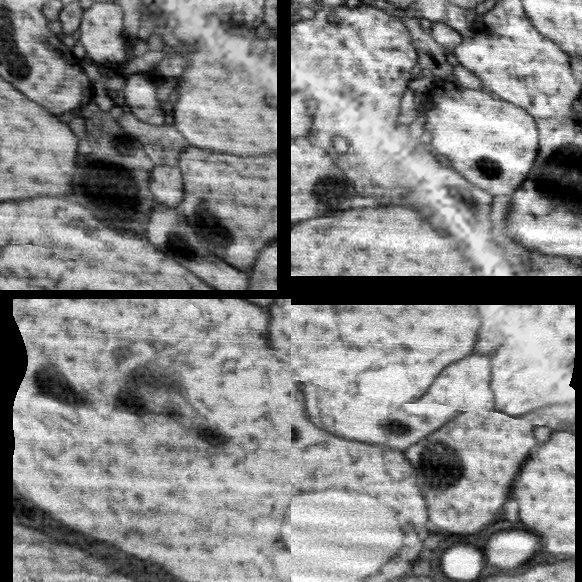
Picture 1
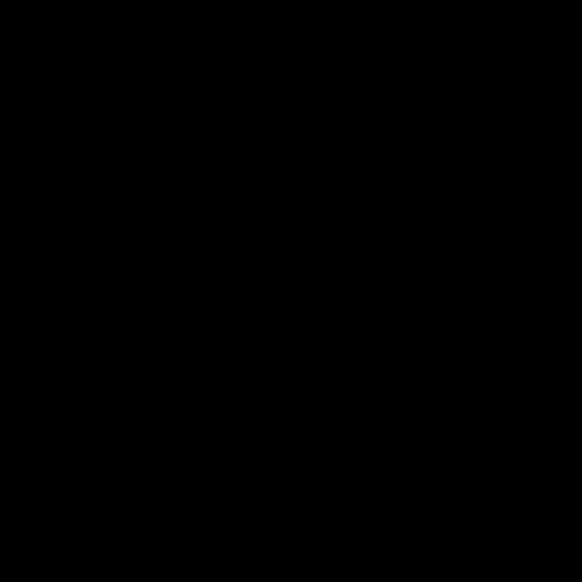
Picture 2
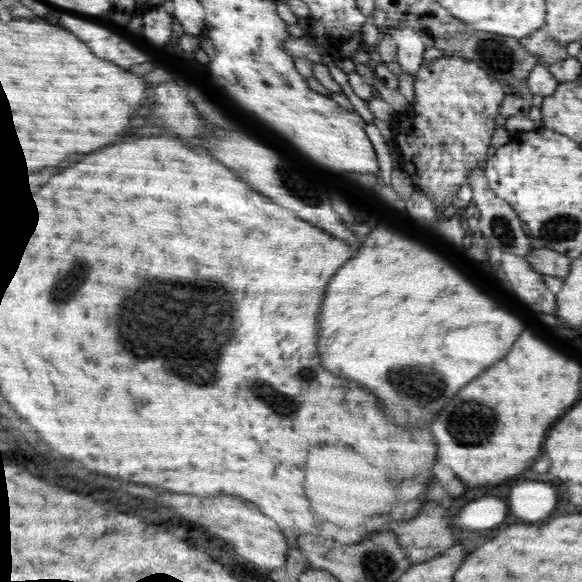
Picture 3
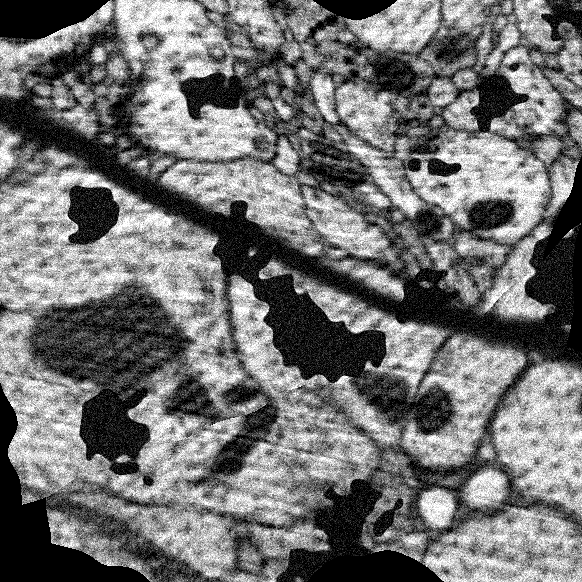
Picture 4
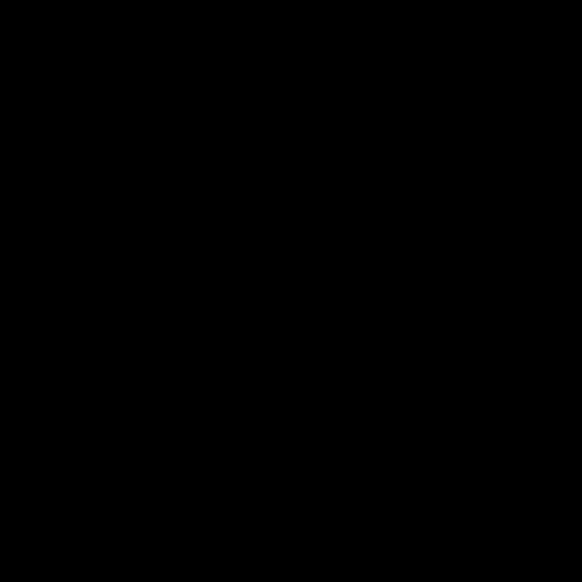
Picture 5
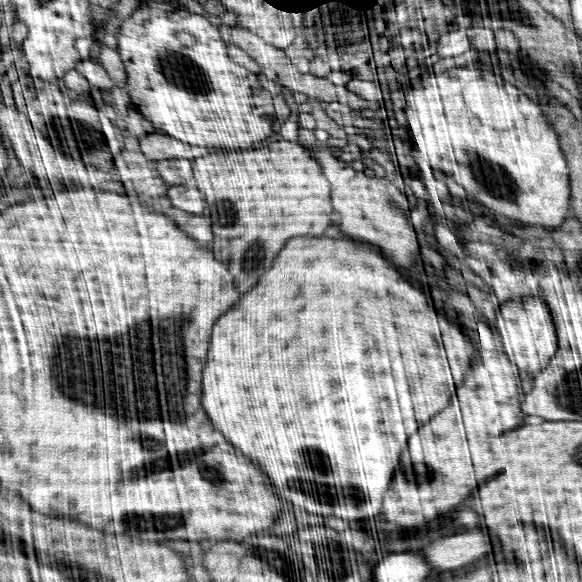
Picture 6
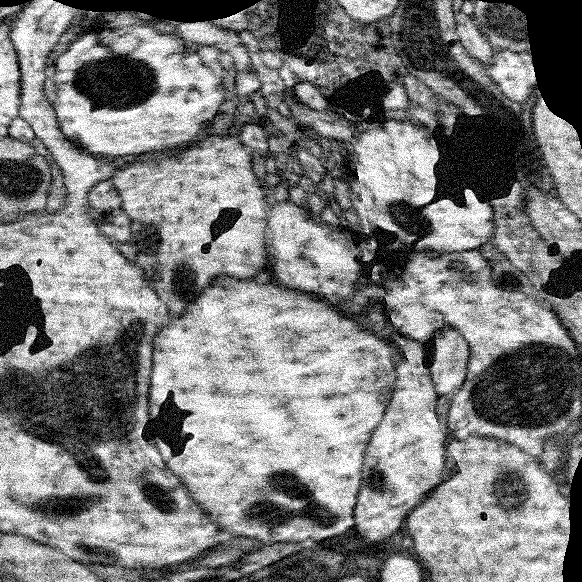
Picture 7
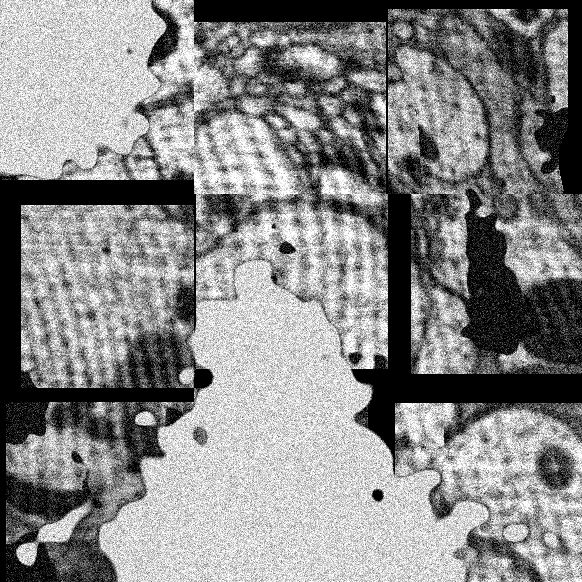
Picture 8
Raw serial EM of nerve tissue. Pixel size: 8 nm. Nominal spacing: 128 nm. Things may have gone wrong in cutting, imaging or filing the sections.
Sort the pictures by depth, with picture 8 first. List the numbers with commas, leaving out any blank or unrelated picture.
8, 7, 6, 4, 3, 1

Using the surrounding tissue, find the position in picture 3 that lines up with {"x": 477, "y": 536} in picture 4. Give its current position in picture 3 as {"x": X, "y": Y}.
{"x": 516, "y": 544}

